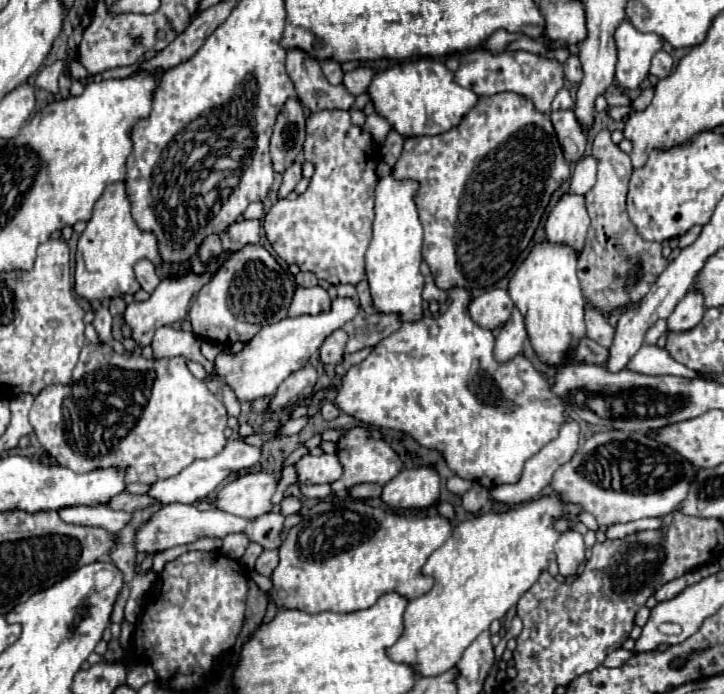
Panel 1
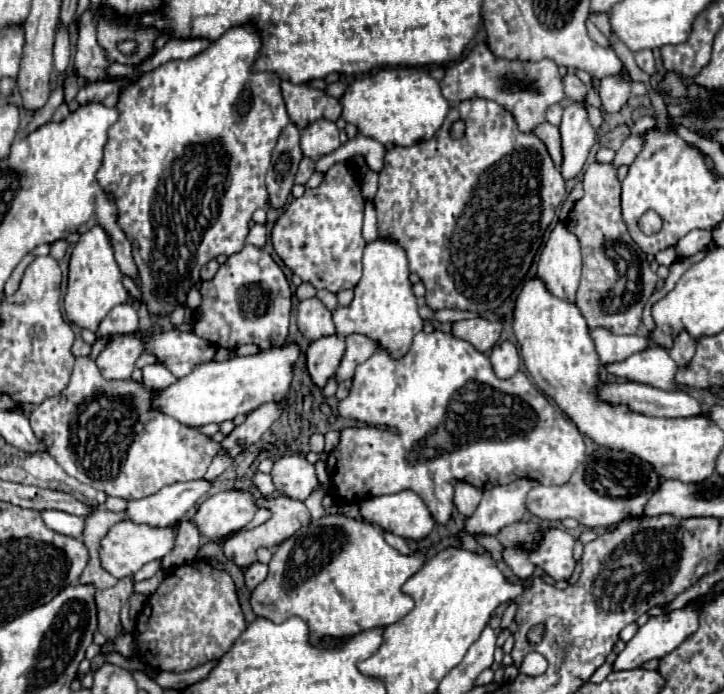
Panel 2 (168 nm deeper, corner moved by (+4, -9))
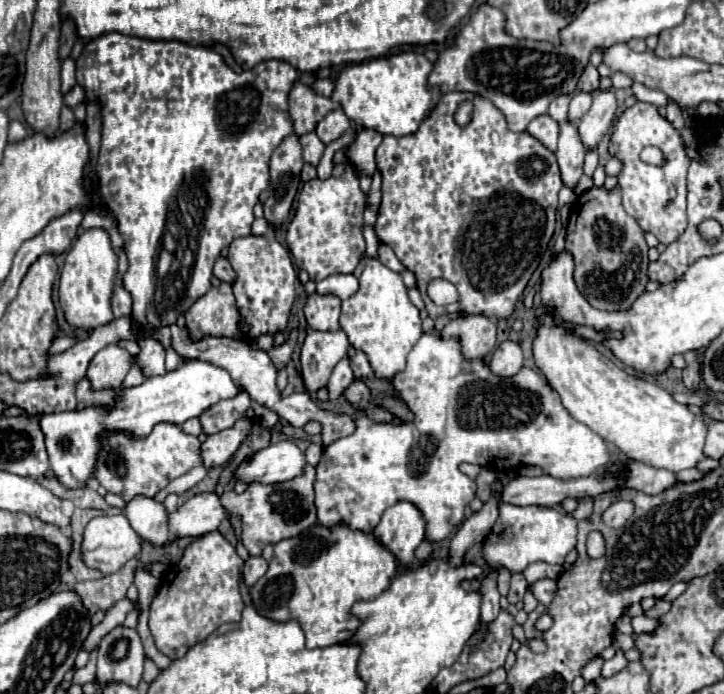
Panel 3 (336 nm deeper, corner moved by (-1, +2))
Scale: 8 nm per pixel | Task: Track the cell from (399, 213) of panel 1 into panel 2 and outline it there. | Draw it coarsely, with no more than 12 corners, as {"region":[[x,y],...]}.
{"region":[[365,246],[341,338],[363,334],[391,358],[423,330],[403,248]]}

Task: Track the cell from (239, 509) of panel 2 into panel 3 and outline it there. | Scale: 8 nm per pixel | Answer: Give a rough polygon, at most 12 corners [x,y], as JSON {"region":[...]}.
{"region":[[198,493],[168,515],[174,537],[202,537],[226,517],[216,493]]}

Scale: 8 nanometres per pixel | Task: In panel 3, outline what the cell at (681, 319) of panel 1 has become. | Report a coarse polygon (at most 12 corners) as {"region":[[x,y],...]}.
{"region":[[698,351],[684,353],[684,385],[696,389],[700,383]]}

